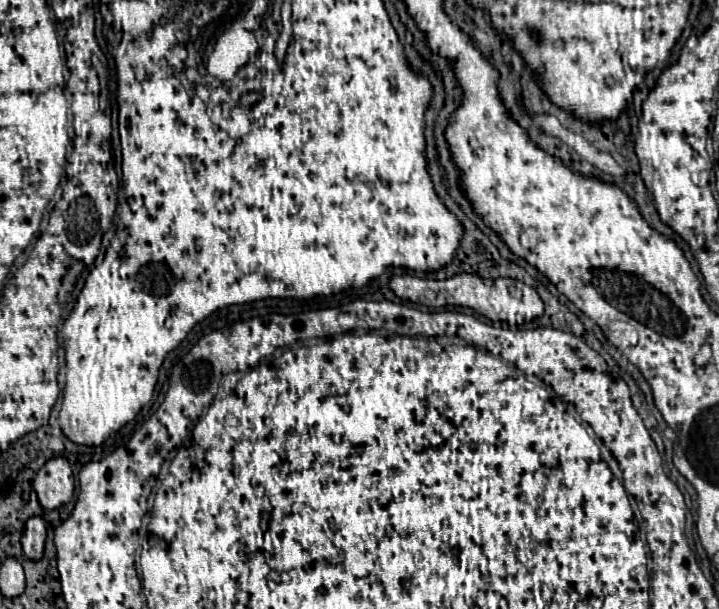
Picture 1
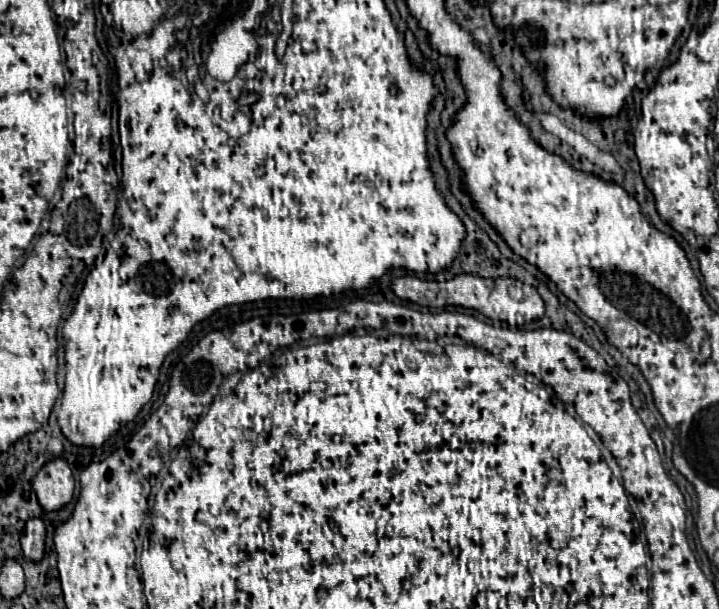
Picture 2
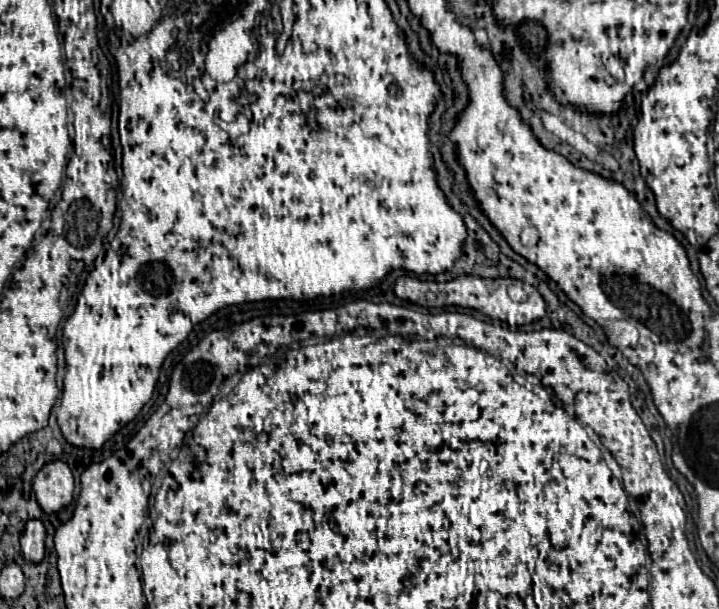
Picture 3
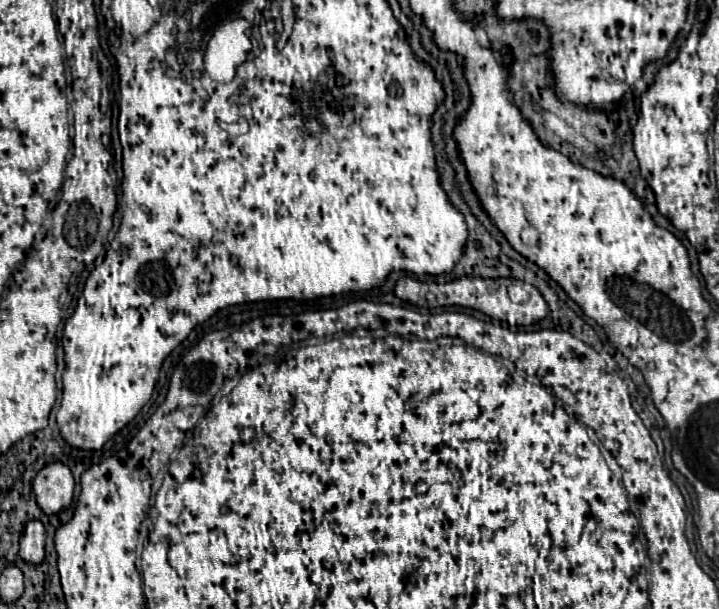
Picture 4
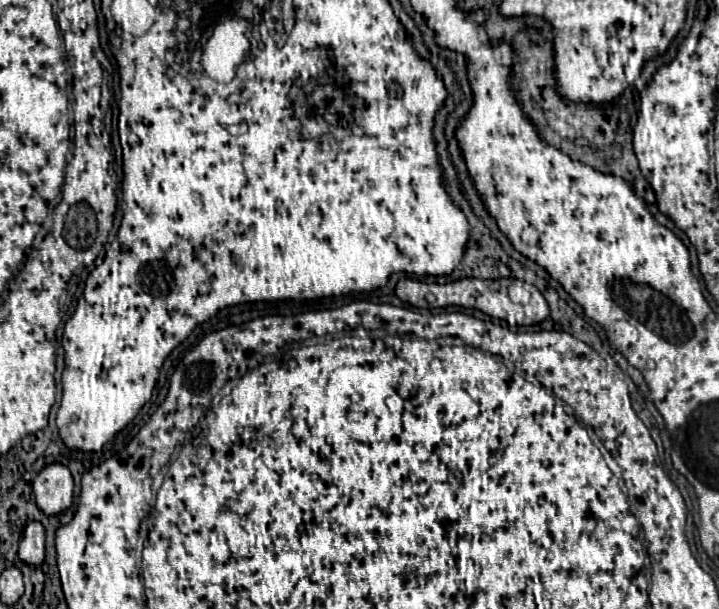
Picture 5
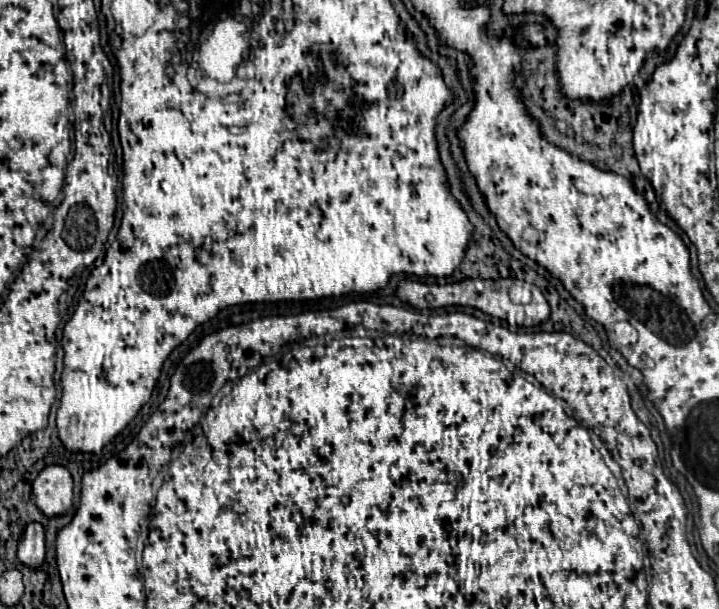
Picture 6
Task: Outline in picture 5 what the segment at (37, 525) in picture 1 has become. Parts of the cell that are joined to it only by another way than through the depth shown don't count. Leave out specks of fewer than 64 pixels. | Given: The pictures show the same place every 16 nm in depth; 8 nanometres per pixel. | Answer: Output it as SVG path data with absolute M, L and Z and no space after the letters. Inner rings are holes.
M28 522L24 536L20 540L18 556L26 564L32 564L32 566L42 564L42 560L44 560L44 526L40 522Z

